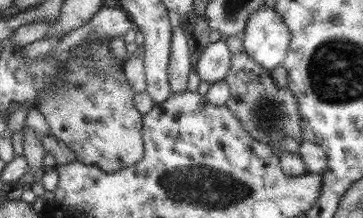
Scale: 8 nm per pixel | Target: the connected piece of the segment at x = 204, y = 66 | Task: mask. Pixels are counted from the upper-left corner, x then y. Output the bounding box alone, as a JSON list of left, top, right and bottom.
[195,38,234,85]

